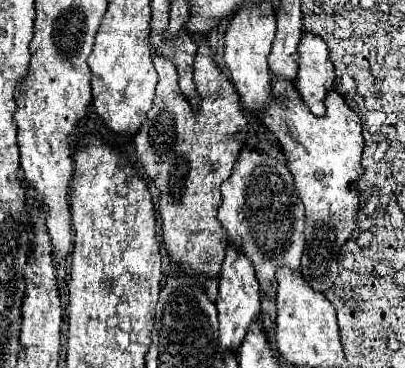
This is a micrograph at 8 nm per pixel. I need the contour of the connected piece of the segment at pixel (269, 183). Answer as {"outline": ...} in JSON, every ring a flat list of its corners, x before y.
{"outline":[[242,149,232,177,220,189,222,205,218,209,218,221,228,235,228,241,252,261,262,293,266,297,276,297,276,271,280,267,298,271,306,245,306,215,292,173,284,161,272,159,268,153]]}

